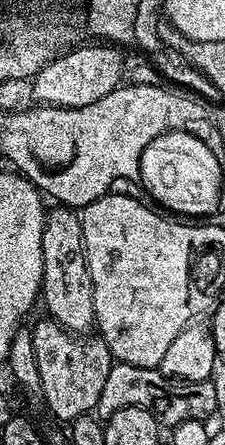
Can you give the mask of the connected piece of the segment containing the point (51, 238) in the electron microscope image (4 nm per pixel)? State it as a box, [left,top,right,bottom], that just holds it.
[42,206,94,334]

